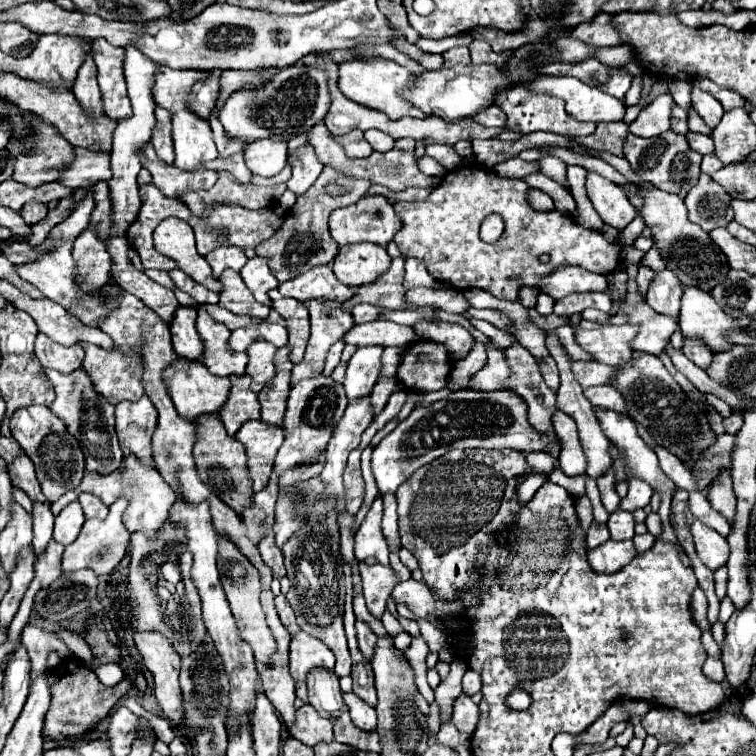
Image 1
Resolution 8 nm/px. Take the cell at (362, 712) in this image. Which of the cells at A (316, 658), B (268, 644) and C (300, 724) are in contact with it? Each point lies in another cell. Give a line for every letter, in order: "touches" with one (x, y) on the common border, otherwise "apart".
A: apart
B: apart
C: apart

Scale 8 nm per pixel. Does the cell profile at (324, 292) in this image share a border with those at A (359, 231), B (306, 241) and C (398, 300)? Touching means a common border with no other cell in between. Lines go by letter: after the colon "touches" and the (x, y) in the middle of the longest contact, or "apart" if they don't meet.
A: apart
B: touches (305, 272)
C: touches (350, 297)

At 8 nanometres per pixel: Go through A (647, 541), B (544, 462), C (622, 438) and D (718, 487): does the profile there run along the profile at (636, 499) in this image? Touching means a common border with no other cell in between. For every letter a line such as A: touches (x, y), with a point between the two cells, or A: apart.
A: apart
B: apart
C: touches (643, 480)
D: apart

